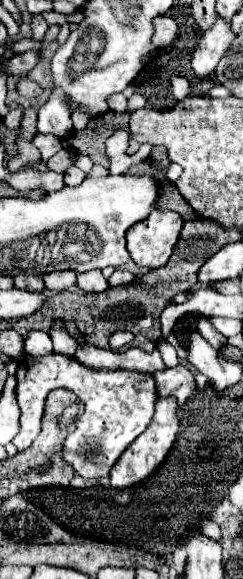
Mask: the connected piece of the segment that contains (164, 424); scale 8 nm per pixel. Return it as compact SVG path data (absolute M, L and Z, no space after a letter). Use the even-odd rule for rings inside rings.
M159 397L155 403L155 415L153 421L149 423L149 427L145 429L145 433L141 433L141 437L137 437L137 441L133 441L133 445L129 445L129 449L121 455L121 461L117 461L117 465L113 465L111 469L111 487L115 489L125 489L129 485L135 485L139 481L143 481L145 477L149 477L167 457L169 449L173 447L177 433L179 433L179 417L177 417L177 399L175 397Z

